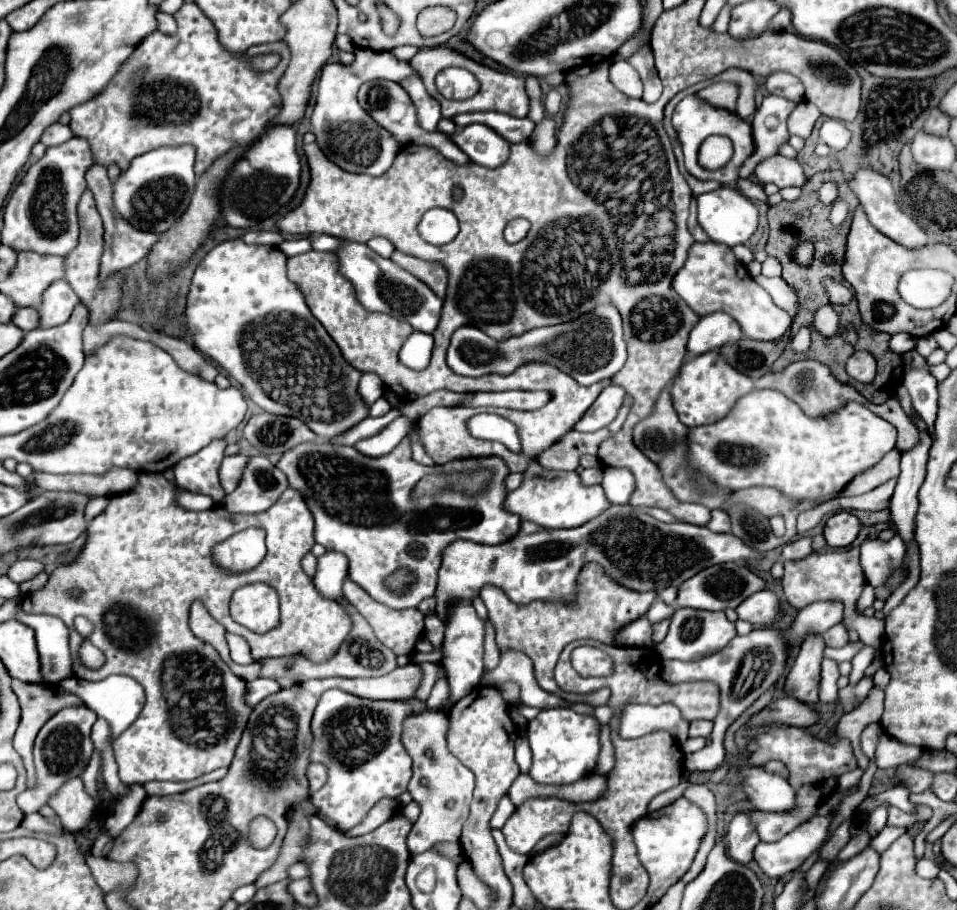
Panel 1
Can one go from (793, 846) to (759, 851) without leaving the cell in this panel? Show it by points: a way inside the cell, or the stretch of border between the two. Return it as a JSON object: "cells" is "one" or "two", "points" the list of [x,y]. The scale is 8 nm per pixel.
{"cells":"one","points":[[776,855]]}

